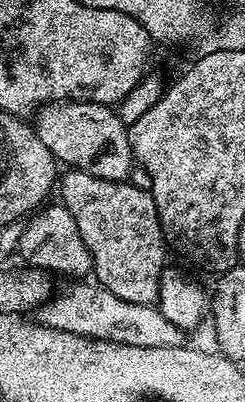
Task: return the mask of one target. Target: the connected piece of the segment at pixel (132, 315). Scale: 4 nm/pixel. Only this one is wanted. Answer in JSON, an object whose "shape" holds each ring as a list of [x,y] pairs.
{"shape":[[[73,283],[70,289],[58,292],[36,310],[36,320],[42,325],[80,337],[94,337],[97,341],[127,343],[131,347],[179,347],[185,345],[186,330],[164,317],[157,305],[127,303],[119,295],[111,295],[96,283]]]}

